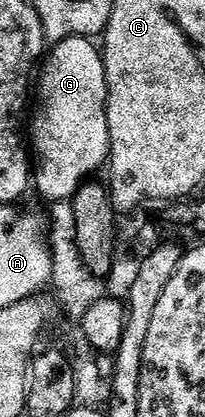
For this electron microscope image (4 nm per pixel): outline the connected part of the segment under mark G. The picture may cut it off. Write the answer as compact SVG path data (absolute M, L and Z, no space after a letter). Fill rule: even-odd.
M78 35L54 44L46 52L45 62L37 75L37 102L33 107L35 124L31 127L31 135L29 131L29 143L33 148L34 162L37 164L33 171L33 183L37 191L39 187L40 193L55 203L61 202L62 199L74 199L75 194L82 191L88 180L94 176L91 175L94 171L99 171L102 167L104 170L111 154L103 52L96 44L94 47L91 43L94 42L90 38Z

